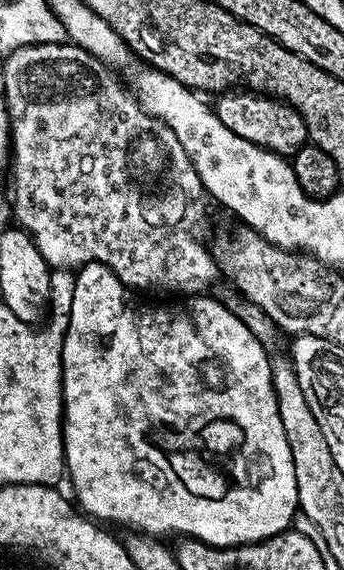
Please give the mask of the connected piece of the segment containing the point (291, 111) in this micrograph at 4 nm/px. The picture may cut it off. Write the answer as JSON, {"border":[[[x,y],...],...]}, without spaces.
{"border":[[[233,89],[218,99],[221,100],[215,103],[215,112],[219,121],[223,121],[223,125],[227,125],[231,133],[243,137],[243,141],[251,141],[255,145],[266,147],[268,151],[286,157],[293,156],[298,149],[306,146],[309,138],[307,125],[300,113],[288,103],[248,89]]]}

